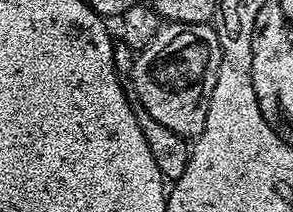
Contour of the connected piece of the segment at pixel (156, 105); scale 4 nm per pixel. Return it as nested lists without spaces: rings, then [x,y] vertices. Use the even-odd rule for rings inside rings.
[[[167,23],[160,26],[159,35],[153,37],[150,47],[146,47],[134,56],[135,64],[131,67],[131,83],[135,86],[134,98],[139,99],[145,105],[145,109],[153,113],[153,118],[161,121],[161,125],[165,125],[165,129],[173,129],[173,133],[184,137],[197,137],[205,129],[209,101],[217,85],[222,56],[219,32],[211,23]],[[199,39],[207,43],[207,55],[211,58],[211,68],[204,73],[203,79],[197,80],[196,83],[187,83],[182,87],[183,79],[175,75],[173,68],[163,67],[159,71],[157,64],[150,63],[155,51],[161,58],[171,59],[174,55],[181,54],[186,47],[197,46]]]

